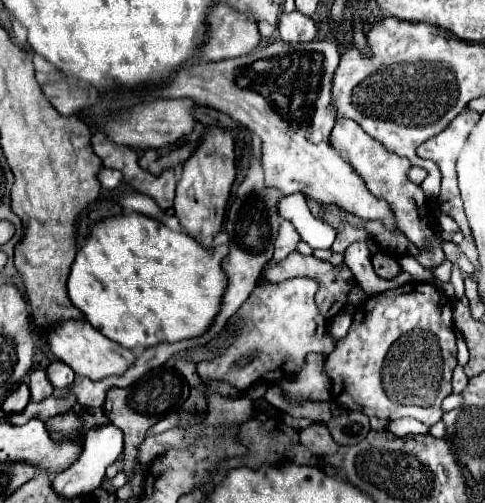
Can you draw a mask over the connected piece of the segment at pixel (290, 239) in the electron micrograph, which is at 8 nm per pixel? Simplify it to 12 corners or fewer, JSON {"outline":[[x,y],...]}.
{"outline":[[289,220],[281,222],[269,266],[285,260],[301,236]]}

